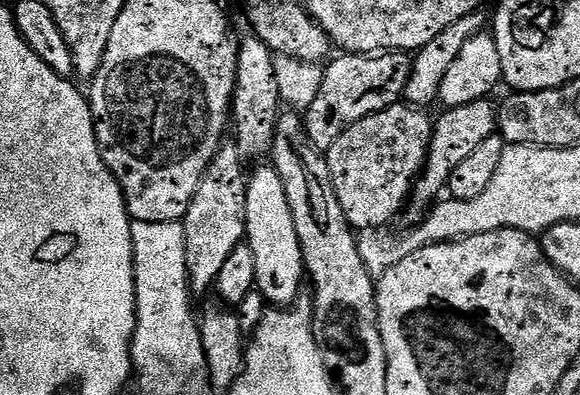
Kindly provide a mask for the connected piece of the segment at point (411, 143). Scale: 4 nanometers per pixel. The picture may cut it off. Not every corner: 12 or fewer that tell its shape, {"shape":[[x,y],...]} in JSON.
{"shape":[[406,101],[325,152],[356,232],[405,211],[433,119]]}

